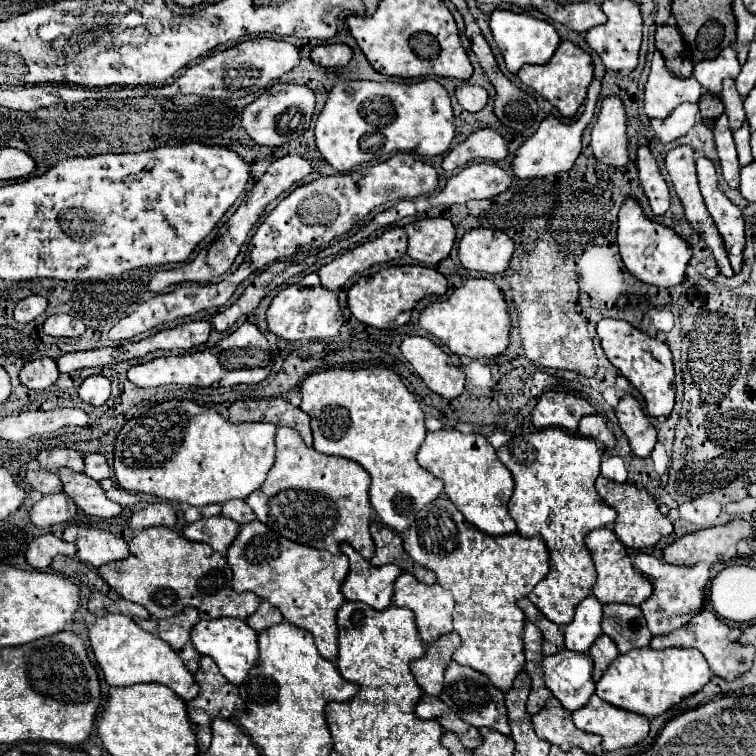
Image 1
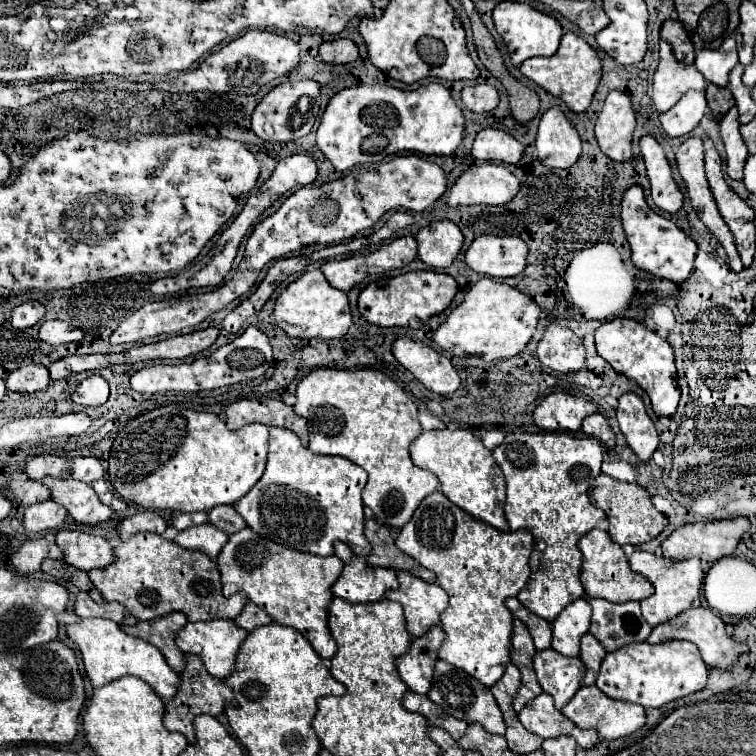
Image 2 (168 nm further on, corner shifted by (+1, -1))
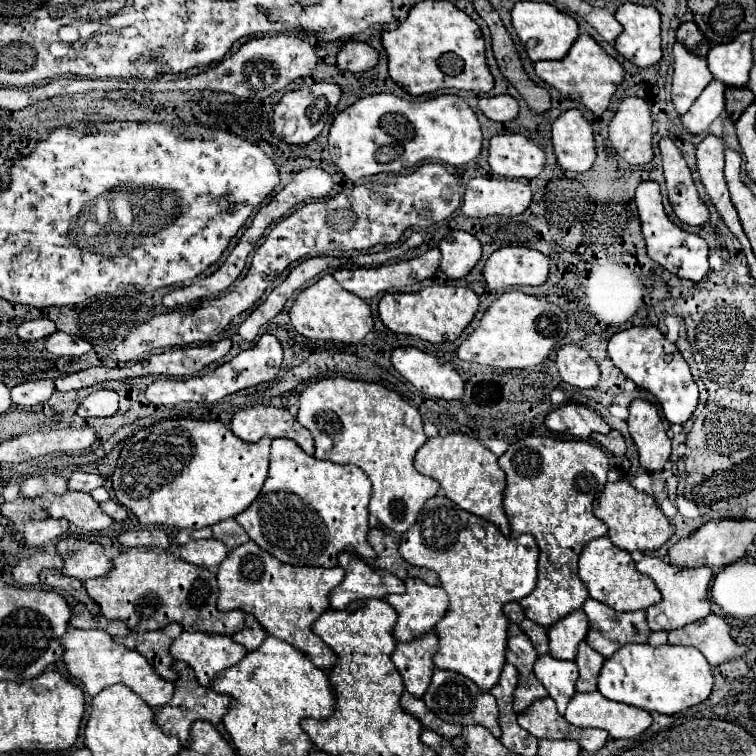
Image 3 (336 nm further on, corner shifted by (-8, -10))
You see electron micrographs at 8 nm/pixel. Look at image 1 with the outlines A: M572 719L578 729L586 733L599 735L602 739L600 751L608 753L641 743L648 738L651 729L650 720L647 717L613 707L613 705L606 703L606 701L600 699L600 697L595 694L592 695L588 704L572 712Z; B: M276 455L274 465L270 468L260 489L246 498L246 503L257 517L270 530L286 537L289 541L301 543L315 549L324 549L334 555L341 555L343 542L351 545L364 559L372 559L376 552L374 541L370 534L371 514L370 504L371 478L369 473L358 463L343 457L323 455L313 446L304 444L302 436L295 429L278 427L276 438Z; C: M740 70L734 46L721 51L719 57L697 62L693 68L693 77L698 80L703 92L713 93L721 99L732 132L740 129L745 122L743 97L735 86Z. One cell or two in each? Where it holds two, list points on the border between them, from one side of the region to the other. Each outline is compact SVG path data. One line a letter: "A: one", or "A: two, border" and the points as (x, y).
A: one
B: one
C: two, border (734, 80), (727, 77), (722, 82), (719, 95)

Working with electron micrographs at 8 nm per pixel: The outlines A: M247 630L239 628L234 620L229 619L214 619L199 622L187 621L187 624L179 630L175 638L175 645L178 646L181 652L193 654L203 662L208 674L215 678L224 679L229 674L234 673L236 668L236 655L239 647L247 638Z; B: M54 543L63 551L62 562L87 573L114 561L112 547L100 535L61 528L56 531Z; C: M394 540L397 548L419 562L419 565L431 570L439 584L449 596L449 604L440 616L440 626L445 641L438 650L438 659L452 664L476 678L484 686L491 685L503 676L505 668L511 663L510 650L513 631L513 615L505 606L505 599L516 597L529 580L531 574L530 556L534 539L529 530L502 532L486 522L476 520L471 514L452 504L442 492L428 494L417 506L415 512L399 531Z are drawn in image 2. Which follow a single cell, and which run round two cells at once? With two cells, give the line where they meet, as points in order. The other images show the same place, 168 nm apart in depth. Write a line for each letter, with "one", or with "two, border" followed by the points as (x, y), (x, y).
A: one
B: one
C: one

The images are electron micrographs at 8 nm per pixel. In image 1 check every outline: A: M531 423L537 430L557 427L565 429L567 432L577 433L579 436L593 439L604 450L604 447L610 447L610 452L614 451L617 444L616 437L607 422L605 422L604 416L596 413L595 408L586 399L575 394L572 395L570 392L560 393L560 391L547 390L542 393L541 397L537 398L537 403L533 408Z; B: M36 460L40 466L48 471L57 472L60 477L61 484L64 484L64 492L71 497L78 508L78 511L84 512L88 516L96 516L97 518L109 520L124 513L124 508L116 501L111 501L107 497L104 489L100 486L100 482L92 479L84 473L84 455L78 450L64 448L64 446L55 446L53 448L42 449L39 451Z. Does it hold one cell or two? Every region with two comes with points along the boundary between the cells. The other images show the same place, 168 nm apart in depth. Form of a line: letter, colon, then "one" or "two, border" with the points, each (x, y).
A: two, border (595, 413), (587, 414), (578, 422), (577, 432)
B: two, border (57, 472), (61, 467), (69, 467), (73, 471), (82, 472)

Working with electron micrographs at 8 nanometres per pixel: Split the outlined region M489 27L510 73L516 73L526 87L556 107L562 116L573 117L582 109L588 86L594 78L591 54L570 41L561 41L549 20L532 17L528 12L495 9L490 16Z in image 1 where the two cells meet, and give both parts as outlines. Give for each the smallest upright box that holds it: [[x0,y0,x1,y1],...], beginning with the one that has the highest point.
[[489,9,560,73],[517,41,594,117]]

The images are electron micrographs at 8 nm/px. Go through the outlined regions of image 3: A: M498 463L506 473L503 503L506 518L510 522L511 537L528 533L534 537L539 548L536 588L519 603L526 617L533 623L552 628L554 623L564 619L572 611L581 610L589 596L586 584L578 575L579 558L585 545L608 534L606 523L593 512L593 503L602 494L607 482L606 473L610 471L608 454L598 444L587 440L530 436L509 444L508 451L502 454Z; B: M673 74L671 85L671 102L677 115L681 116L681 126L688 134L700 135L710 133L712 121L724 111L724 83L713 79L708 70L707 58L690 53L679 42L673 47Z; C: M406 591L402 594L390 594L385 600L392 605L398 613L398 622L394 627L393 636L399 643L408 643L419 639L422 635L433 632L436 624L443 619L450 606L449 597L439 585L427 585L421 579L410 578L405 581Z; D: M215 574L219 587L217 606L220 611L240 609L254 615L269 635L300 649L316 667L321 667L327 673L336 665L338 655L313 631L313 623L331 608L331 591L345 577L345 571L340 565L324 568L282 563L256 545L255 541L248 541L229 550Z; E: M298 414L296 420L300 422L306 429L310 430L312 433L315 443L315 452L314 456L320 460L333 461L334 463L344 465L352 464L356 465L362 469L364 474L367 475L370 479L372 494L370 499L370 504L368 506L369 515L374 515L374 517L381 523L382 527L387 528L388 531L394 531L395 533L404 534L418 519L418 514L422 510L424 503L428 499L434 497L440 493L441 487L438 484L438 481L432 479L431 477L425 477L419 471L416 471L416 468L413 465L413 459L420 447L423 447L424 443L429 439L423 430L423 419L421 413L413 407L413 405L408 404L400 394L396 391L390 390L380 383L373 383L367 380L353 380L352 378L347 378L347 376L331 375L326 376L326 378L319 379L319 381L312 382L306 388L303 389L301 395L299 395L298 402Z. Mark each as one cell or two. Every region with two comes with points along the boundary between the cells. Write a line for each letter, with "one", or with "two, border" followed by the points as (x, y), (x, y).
A: one
B: two, border (713, 79), (694, 99), (692, 105), (680, 115)
C: one
D: one
E: one

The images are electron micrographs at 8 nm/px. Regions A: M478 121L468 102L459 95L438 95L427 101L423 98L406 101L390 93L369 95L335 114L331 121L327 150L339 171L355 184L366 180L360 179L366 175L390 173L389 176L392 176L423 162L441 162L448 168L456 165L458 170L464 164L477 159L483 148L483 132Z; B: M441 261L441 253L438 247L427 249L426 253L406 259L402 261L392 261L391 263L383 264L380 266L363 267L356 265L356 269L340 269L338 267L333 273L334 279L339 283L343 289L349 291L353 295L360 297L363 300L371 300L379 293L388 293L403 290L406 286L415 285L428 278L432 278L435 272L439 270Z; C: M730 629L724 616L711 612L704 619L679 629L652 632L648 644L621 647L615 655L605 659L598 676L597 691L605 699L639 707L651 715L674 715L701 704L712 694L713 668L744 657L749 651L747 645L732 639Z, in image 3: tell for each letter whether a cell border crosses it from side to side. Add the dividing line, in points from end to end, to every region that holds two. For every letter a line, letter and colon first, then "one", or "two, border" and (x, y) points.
A: one
B: one
C: two, border (648, 644), (653, 646), (673, 644), (695, 647), (713, 667)

